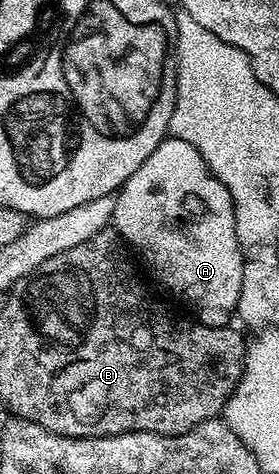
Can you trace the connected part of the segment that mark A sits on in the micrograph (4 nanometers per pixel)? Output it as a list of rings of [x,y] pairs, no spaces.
[[[171,135],[164,138],[162,143],[158,143],[158,147],[154,147],[154,151],[150,155],[150,159],[146,159],[146,163],[142,163],[142,167],[138,167],[138,171],[134,171],[134,175],[130,175],[130,179],[126,179],[126,183],[121,185],[115,194],[116,202],[114,203],[114,213],[112,225],[115,232],[124,238],[125,242],[131,248],[136,248],[140,252],[142,260],[148,264],[148,269],[173,293],[176,297],[184,297],[186,304],[192,308],[191,316],[199,321],[202,325],[210,327],[225,328],[229,324],[228,321],[234,317],[236,308],[238,307],[238,299],[242,291],[242,271],[244,270],[244,256],[240,250],[238,243],[238,231],[236,230],[236,220],[234,219],[234,203],[230,199],[230,191],[226,191],[226,187],[217,177],[212,174],[210,167],[206,167],[206,163],[202,159],[202,155],[198,155],[198,151],[194,147],[190,147],[190,143],[186,143],[182,139]]]

